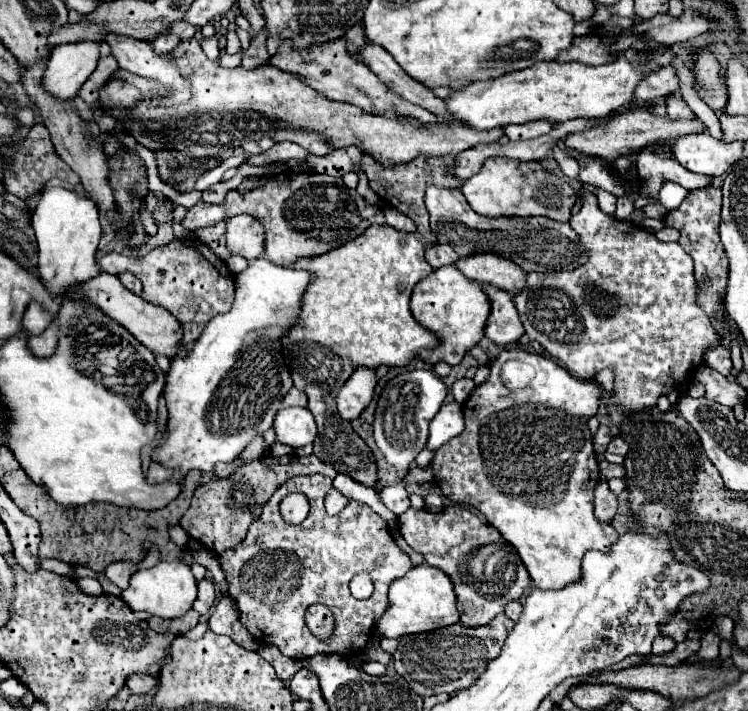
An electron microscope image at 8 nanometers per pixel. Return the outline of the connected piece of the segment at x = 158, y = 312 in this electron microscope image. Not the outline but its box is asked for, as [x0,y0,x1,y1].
[74,273,186,359]

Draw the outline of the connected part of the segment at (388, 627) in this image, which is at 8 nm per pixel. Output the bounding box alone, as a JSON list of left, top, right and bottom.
[374,563,458,639]

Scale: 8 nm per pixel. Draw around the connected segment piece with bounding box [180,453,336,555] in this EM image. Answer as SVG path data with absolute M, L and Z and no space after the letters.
M296 453L286 457L266 455L254 461L246 461L236 471L232 471L230 477L200 485L194 491L192 505L182 515L180 525L192 539L202 541L206 549L220 555L222 551L236 547L246 537L248 527L262 513L262 505L272 497L272 493L282 483L286 483L290 477L296 477L296 475L314 475L314 473L336 477L336 469L330 469L328 465L324 465L316 455L310 455L310 457L300 457Z

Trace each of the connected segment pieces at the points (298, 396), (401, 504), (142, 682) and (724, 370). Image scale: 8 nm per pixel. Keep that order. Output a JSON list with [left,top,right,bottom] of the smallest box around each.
[[282,387,308,407],[380,483,410,515],[126,675,158,695],[702,345,732,375]]

